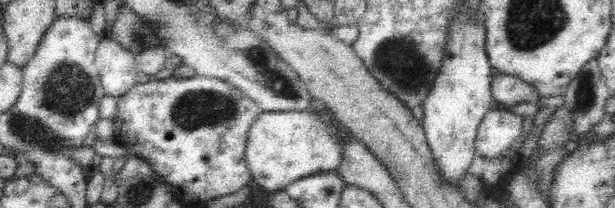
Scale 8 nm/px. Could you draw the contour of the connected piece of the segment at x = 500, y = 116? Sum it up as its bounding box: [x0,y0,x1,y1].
[476,109,523,160]

